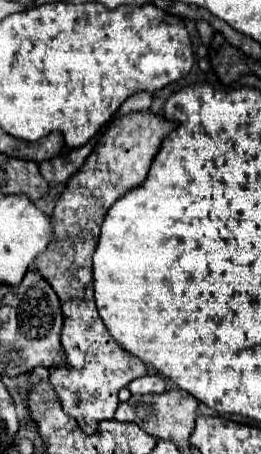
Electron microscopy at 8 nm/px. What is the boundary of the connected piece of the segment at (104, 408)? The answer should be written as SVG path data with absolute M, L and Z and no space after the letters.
M151 110L115 116L99 134L95 150L85 160L85 166L69 178L67 188L53 210L53 240L33 264L57 292L65 318L61 344L67 354L67 366L49 368L49 382L57 390L63 410L73 416L87 434L95 434L99 422L113 419L117 410L117 392L131 380L147 374L147 366L139 358L119 350L103 328L93 298L91 256L107 210L115 200L147 178L149 166L161 148L165 134L175 128L177 122L157 116Z

